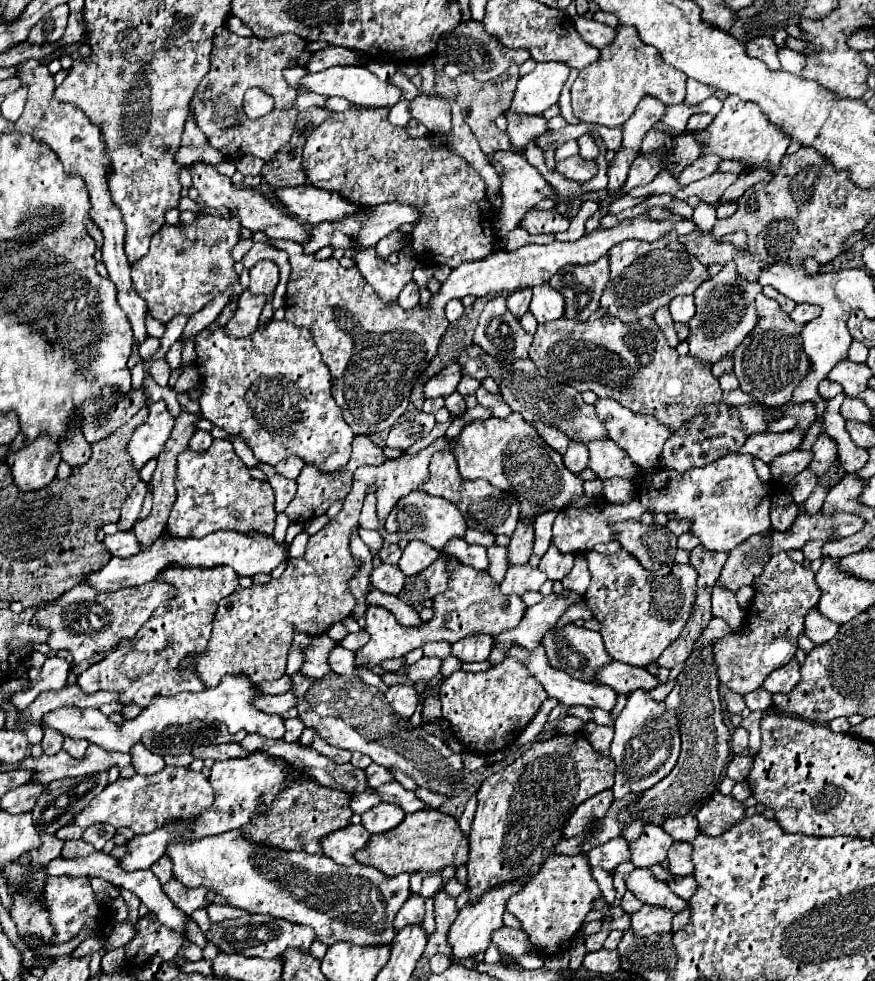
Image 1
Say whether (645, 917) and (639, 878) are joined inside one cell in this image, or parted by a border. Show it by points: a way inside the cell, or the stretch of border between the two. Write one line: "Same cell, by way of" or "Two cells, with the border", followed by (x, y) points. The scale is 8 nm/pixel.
Two cells, with the border (644, 904), (654, 905), (655, 907), (660, 908), (669, 908), (672, 909), (672, 912), (675, 912), (676, 914)

